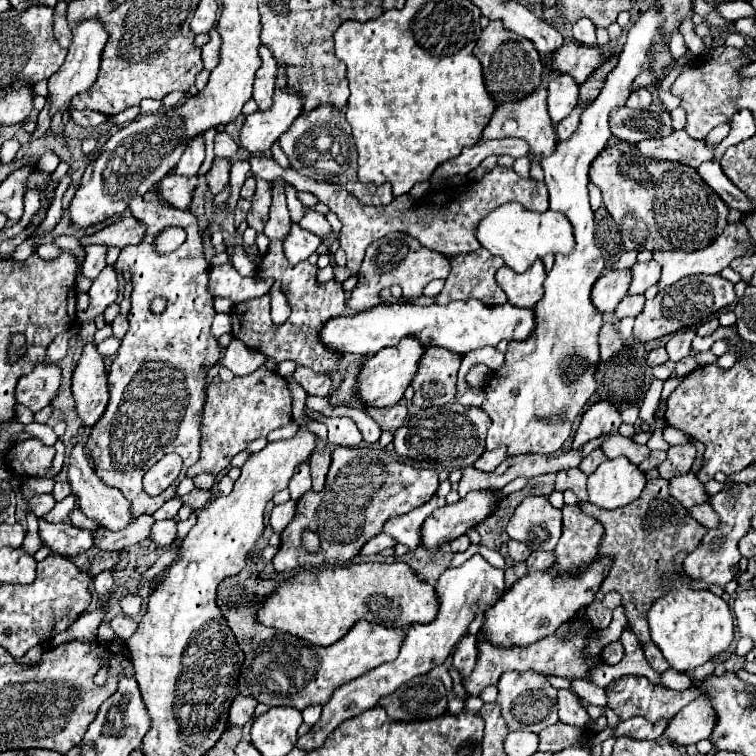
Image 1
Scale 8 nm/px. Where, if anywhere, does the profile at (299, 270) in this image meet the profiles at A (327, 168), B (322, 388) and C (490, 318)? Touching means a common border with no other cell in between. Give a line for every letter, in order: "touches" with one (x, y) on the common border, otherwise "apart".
A: apart
B: touches (314, 370)
C: touches (321, 341)

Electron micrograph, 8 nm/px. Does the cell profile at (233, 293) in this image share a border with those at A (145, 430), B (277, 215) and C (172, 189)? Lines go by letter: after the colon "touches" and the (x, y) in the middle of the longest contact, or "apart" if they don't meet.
A: touches (208, 283)
B: apart
C: apart

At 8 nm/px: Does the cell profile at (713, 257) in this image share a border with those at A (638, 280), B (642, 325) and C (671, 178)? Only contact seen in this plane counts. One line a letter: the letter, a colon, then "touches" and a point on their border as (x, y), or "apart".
A: touches (660, 269)
B: touches (688, 276)
C: touches (692, 250)

